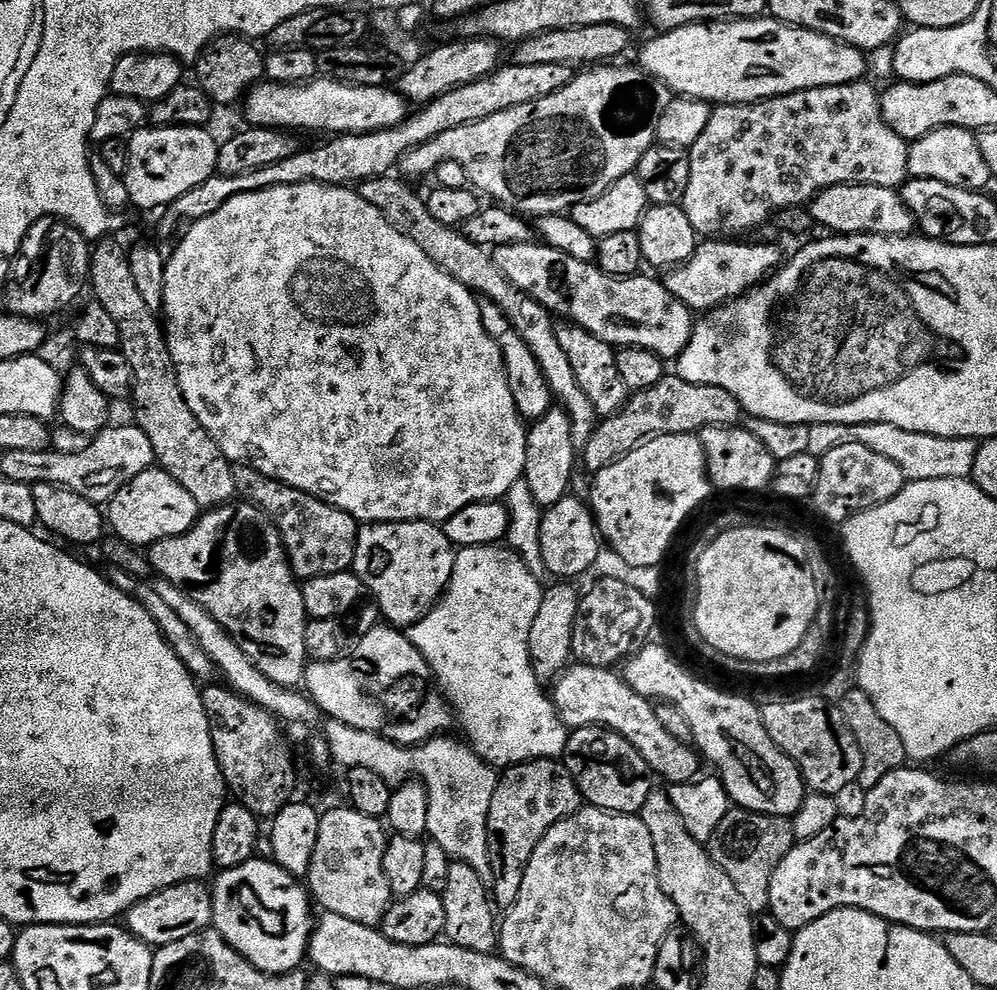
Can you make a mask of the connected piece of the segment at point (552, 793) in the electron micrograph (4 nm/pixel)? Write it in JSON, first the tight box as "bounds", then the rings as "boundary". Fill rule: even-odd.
{"bounds":[488,759,585,910],"boundary":[[[559,759],[522,762],[499,773],[488,815],[488,842],[498,850],[498,867],[494,872],[496,885],[493,883],[490,888],[497,909],[507,910],[514,906],[522,890],[526,866],[530,866],[530,858],[549,828],[565,816],[573,816],[585,804],[570,770]]]}

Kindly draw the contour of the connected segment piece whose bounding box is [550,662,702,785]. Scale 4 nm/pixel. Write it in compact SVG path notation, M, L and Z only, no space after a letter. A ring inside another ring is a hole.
M579 662L573 663L560 673L550 695L556 705L556 712L564 719L569 729L599 726L617 732L647 762L657 777L668 780L669 785L684 784L697 779L696 772L702 765L697 749L691 743L679 740L658 722L658 714L653 701L638 694L625 681L619 671L611 668L599 668ZM556 688L556 689L555 689Z

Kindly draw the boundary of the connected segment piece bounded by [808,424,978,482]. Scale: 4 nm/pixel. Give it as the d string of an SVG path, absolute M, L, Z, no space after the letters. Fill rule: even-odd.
M813 424L810 427L808 453L817 458L825 456L839 444L870 446L874 454L890 458L902 469L905 481L954 478L967 480L974 470L977 441L970 438L942 438L934 434L918 434L914 430L902 430L889 424Z

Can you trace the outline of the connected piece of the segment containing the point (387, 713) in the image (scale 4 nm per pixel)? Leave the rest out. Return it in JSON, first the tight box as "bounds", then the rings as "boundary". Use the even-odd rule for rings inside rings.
{"bounds":[303,626,454,746],"boundary":[[[383,626],[384,628],[372,628],[364,637],[355,641],[351,652],[346,656],[340,656],[337,660],[318,660],[309,663],[307,672],[304,673],[303,687],[306,689],[307,695],[310,697],[317,709],[323,712],[323,715],[330,720],[338,722],[346,722],[347,725],[352,725],[358,729],[365,729],[367,732],[379,732],[395,741],[396,744],[405,746],[419,746],[425,740],[430,740],[439,737],[447,730],[451,724],[454,724],[454,712],[450,707],[443,691],[438,687],[437,681],[434,679],[434,673],[431,666],[426,662],[426,658],[418,649],[412,645],[411,639],[401,629],[395,626]]]}

